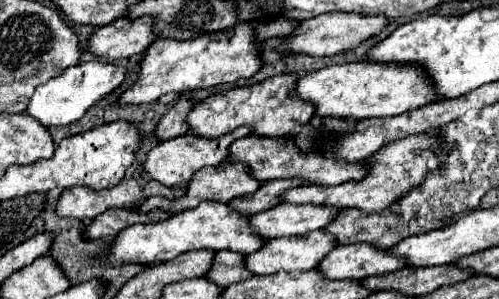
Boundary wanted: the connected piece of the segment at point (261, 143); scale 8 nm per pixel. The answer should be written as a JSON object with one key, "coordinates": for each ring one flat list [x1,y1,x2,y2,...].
{"coordinates":[[249,134,231,144,231,152,229,152,227,160,249,164,251,174,261,182,277,180,277,178,303,178,307,184,337,186,337,184,343,184,349,180,363,180,363,176,367,174,365,160,361,160,359,164,347,164,345,160,327,160,325,156,319,156,319,152,299,152,299,148,295,148,295,140,291,140,291,136,269,138,269,136]]}

